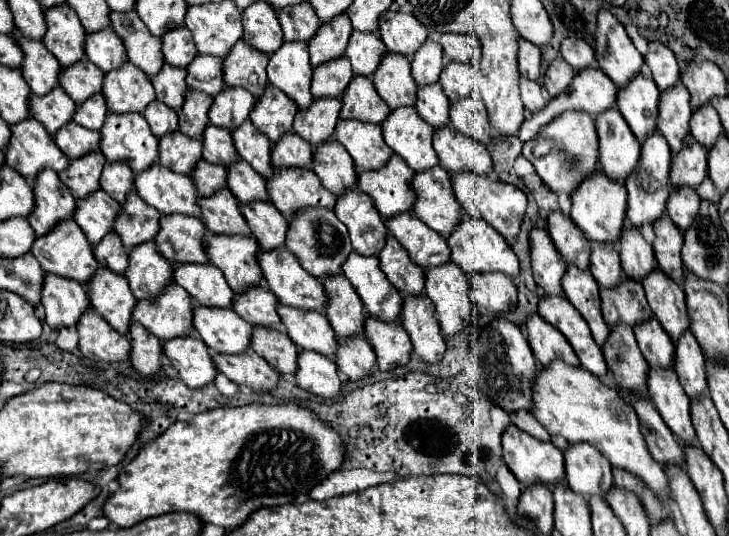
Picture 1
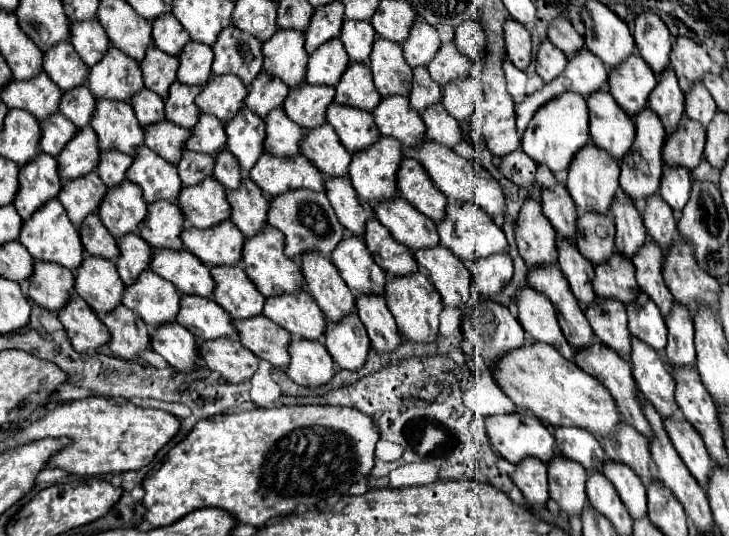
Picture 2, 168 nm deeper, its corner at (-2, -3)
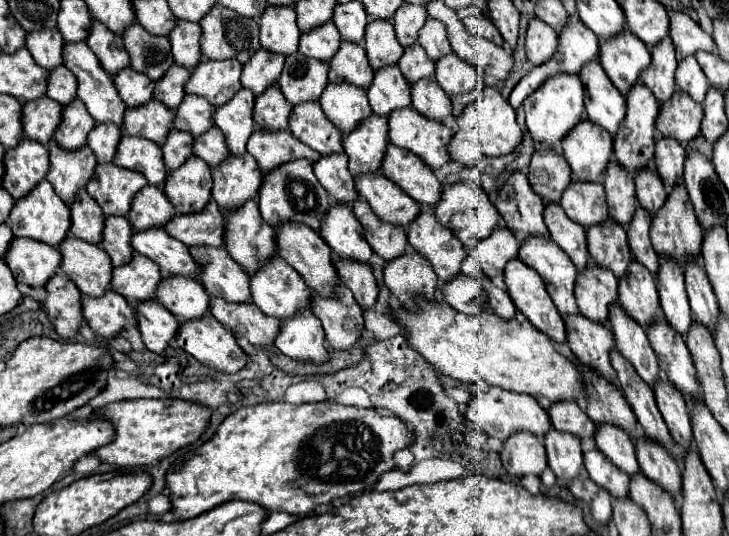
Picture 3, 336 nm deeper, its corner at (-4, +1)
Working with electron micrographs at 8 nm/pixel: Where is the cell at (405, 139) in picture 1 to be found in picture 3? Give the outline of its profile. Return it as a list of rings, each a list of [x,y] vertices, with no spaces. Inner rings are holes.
[[[388,66],[374,74],[374,80],[368,88],[368,100],[374,114],[386,118],[394,110],[412,108],[410,84],[404,80],[398,66]]]

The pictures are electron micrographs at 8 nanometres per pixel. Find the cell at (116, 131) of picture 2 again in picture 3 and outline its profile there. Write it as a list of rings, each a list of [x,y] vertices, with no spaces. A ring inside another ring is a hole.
[[[76,42],[76,44],[66,44],[64,46],[64,66],[78,78],[78,98],[86,104],[90,116],[96,120],[96,124],[112,122],[118,128],[122,128],[124,112],[128,106],[124,106],[124,100],[116,94],[116,86],[112,78],[102,70],[100,62],[94,58],[92,50],[88,50],[86,42]]]

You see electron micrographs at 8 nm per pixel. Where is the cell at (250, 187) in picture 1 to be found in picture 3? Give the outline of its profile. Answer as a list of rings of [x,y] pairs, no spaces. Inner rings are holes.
[[[212,128],[194,140],[194,154],[202,158],[210,168],[216,168],[220,162],[230,158],[230,150],[218,128]]]

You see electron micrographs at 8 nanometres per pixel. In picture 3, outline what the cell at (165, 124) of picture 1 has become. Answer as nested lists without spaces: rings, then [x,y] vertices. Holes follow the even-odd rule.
[[[124,68],[122,72],[118,72],[114,76],[114,84],[116,84],[120,98],[126,102],[128,108],[144,106],[146,102],[150,102],[154,98],[152,96],[154,82],[148,76],[140,74],[132,68]]]

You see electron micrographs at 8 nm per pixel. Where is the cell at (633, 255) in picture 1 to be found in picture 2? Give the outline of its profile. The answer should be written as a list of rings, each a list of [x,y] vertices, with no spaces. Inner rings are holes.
[[[622,190],[616,192],[616,198],[614,198],[610,210],[612,210],[614,222],[616,222],[616,250],[622,256],[632,258],[634,252],[648,238],[642,216],[638,214],[632,198],[628,198]]]

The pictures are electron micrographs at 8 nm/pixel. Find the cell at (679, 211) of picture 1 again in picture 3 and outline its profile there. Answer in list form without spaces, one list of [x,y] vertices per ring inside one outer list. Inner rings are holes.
[[[658,138],[654,164],[668,192],[672,192],[672,188],[682,182],[684,160],[686,160],[684,146],[680,146],[678,142],[672,142],[672,138]]]

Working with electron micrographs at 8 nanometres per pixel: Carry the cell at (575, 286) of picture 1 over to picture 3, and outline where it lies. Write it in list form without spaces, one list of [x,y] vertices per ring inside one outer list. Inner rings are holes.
[[[546,204],[544,220],[552,240],[568,254],[576,270],[584,270],[590,262],[588,246],[586,246],[586,230],[580,224],[572,222],[560,206],[552,206],[552,204]]]

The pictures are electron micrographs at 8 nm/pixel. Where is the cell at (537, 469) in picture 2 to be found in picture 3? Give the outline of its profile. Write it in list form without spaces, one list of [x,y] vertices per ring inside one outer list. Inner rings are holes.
[[[514,434],[504,442],[502,464],[510,476],[542,476],[546,470],[544,442],[534,434]]]

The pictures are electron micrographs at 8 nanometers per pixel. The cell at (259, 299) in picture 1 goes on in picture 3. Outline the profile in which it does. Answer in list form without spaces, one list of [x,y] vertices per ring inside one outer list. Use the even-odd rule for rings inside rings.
[[[194,246],[190,254],[198,264],[204,266],[200,282],[210,298],[222,298],[226,302],[250,302],[250,276],[232,260],[224,248]]]

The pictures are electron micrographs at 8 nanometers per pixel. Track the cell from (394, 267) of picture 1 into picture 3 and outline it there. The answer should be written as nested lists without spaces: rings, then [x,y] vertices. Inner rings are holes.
[[[358,200],[352,206],[358,222],[364,226],[364,236],[368,240],[368,244],[372,246],[372,250],[384,258],[386,262],[394,260],[396,256],[406,254],[406,246],[408,246],[408,236],[406,230],[402,226],[394,226],[394,224],[386,224],[382,222],[372,208],[368,206],[366,200]]]

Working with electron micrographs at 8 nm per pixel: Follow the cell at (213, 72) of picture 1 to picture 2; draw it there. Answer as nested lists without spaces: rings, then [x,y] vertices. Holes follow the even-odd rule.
[[[190,40],[178,60],[180,60],[180,66],[178,66],[178,80],[184,82],[184,84],[192,84],[192,86],[204,86],[210,76],[212,76],[212,70],[210,70],[210,64],[212,64],[212,48],[202,44],[202,42],[196,42],[196,40]]]

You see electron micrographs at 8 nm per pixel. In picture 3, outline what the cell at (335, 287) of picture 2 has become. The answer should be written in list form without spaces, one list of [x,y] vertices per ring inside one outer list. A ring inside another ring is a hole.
[[[288,222],[280,226],[276,232],[276,244],[278,244],[278,254],[304,278],[304,282],[318,294],[318,296],[332,296],[338,286],[338,274],[332,262],[332,250],[326,246],[322,236],[314,232],[310,226]]]

